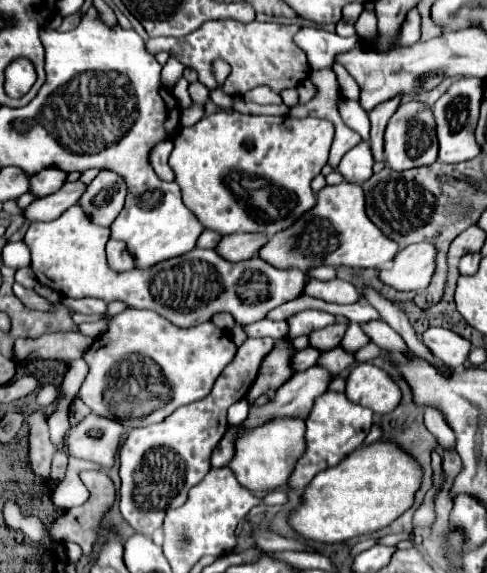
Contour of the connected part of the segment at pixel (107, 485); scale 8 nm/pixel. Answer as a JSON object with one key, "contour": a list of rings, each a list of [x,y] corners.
{"contour":[[[81,471],[79,473],[83,485],[89,489],[89,499],[81,505],[81,507],[73,507],[69,511],[65,511],[61,517],[53,519],[49,529],[47,529],[47,535],[49,539],[57,541],[57,543],[77,543],[81,545],[83,551],[91,551],[93,547],[93,541],[97,537],[97,527],[99,527],[99,521],[103,517],[103,513],[113,505],[113,499],[115,499],[115,489],[113,489],[113,483],[111,479],[105,475],[105,471]]]}

